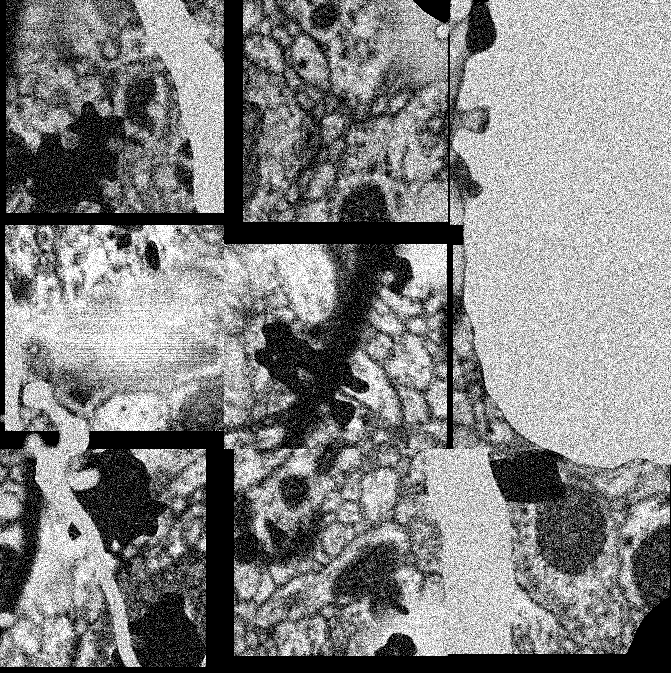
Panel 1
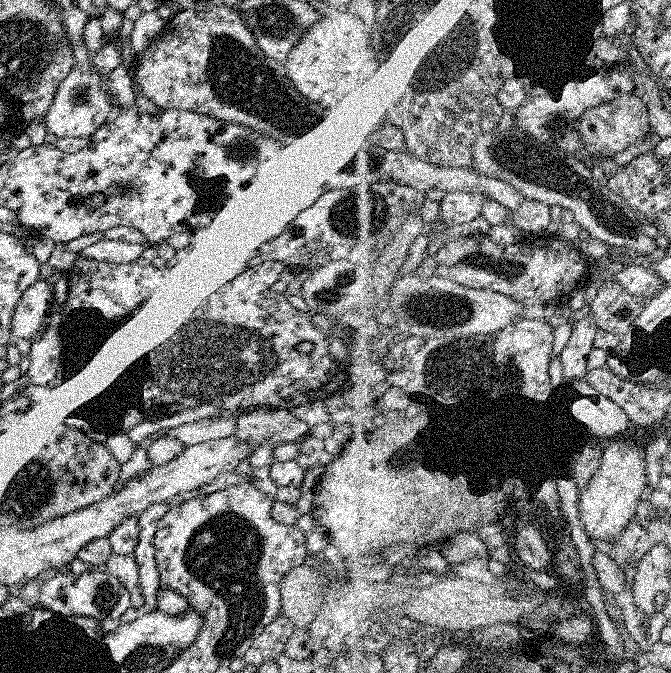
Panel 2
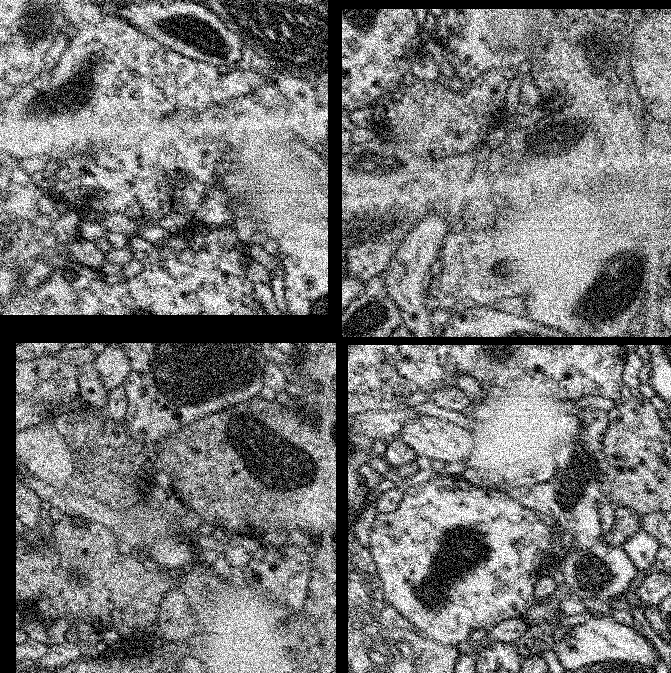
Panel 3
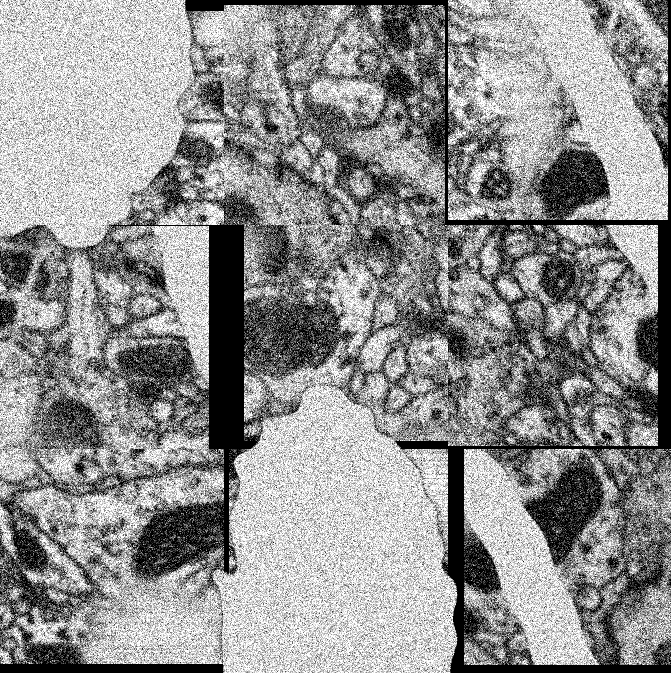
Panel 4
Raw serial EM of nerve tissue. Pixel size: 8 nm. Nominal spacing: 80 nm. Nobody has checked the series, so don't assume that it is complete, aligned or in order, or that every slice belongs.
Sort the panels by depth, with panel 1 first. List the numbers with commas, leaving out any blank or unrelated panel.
1, 2, 4, 3

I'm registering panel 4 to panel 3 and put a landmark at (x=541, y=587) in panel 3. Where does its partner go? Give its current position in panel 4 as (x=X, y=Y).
(x=608, y=281)

